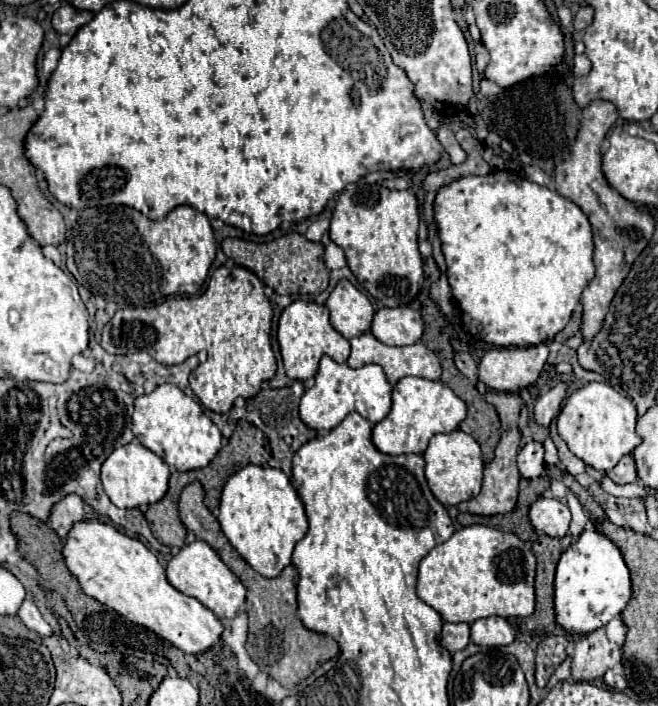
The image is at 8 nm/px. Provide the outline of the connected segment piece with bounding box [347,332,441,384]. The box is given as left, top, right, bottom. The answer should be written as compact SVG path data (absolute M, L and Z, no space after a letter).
M371 332L355 336L349 342L351 342L351 356L349 356L347 364L351 368L359 368L359 366L375 362L375 364L383 366L383 370L387 374L387 380L391 384L397 384L403 376L421 376L421 378L429 378L429 380L439 380L441 378L439 358L423 342L415 342L411 346L387 346L387 344L379 342Z

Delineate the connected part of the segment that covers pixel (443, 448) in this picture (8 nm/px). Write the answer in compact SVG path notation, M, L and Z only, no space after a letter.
M461 430L449 434L437 434L431 438L425 454L425 476L433 496L445 506L457 506L475 498L481 490L483 480L483 458L477 440Z

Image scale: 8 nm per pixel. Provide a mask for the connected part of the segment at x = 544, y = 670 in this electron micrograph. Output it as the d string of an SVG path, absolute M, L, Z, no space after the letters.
M553 634L547 636L539 646L537 646L537 686L545 688L547 680L551 678L553 670L567 658L567 646L569 640L563 634Z

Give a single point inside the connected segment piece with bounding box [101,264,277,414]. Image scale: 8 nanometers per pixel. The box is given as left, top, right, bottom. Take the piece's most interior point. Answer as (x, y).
(231, 320)

